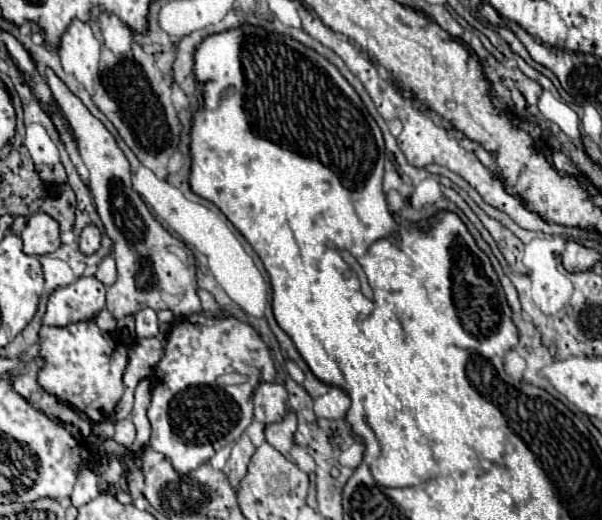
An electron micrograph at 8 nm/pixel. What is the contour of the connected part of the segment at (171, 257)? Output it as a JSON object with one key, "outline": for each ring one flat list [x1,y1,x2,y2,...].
{"outline":[[45,69,45,79,49,83,49,89,55,97,55,101,59,103,63,115,67,117,71,129,73,129,73,135,75,135,75,141,79,145,79,153,81,153,81,159,83,163,87,165,91,177,89,177,89,189,93,193,93,199,95,199,95,207,97,207,97,213,103,221,103,227,105,227,105,233,111,237,113,241,113,251,115,251,115,261,117,261,117,281,107,287,107,303,105,303,105,309,115,317,115,319,123,319,127,315,135,315,137,311,145,309,145,307,151,307,153,311,163,311,163,309,169,309,173,311,175,317,187,317,187,315,193,315,193,313,199,313,201,311,201,303,199,303,199,297,197,297,197,275,195,275,195,255,193,251,177,237,173,237,147,209,147,205,143,203,143,199,139,197,137,191,133,191,131,187,131,171,129,171,129,161,125,159,123,151,117,147,117,141,113,139,113,135,105,129,105,125,95,119,89,109,75,97,71,95,71,91,67,91,67,87,63,87,63,81,51,71,51,69]]}

